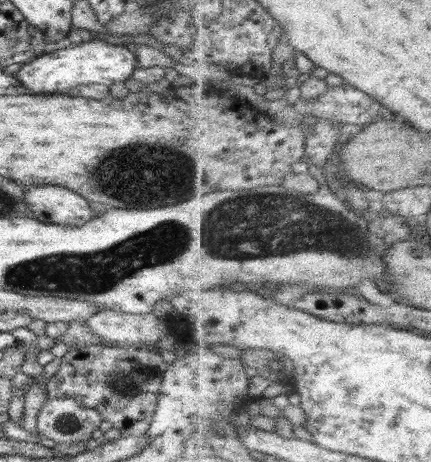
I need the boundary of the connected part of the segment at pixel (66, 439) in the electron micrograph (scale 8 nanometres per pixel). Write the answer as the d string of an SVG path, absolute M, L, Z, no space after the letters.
M48 398L37 411L37 430L56 444L69 446L79 440L91 442L94 431L103 422L96 410L85 407L75 398Z

